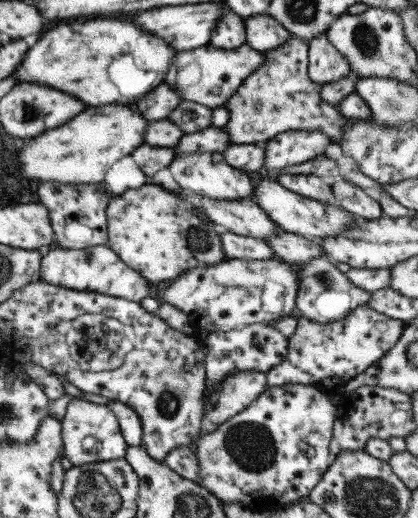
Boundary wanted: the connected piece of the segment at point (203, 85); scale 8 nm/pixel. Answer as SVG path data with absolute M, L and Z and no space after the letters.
M247 43L237 49L221 49L207 44L191 51L178 52L173 57L173 65L165 73L164 83L175 89L182 100L215 109L224 107L241 83L263 63L265 63L265 54L253 49Z

